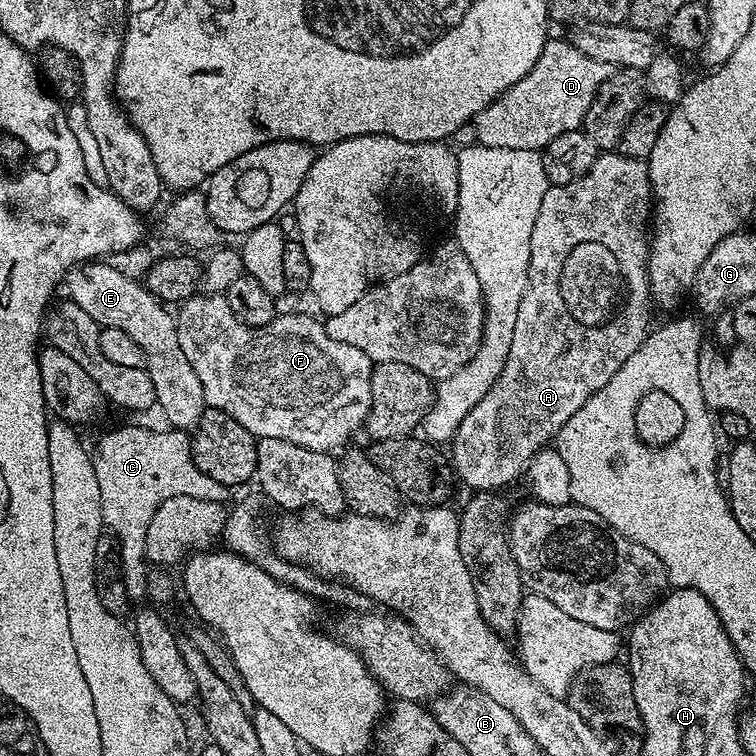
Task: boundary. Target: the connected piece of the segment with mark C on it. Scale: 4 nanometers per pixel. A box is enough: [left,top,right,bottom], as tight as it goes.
[92,426,228,602]

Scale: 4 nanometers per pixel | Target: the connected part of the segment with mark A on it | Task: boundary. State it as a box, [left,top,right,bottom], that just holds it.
[450,150,654,492]

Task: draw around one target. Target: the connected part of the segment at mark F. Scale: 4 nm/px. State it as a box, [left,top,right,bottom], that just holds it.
[175,294,374,454]

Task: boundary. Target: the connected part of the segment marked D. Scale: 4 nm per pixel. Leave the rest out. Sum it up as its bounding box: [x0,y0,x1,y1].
[475,39,613,150]

